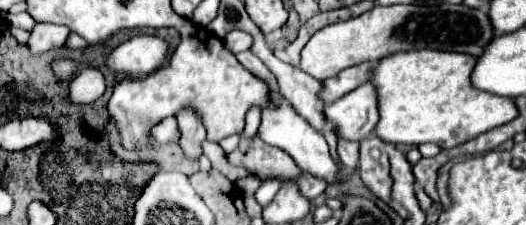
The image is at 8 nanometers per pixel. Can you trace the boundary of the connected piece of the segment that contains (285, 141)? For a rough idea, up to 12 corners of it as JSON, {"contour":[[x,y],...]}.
{"contour":[[252,53],[238,61],[272,85],[260,137],[328,185],[354,169],[336,163],[322,133],[278,93],[270,70]]}

